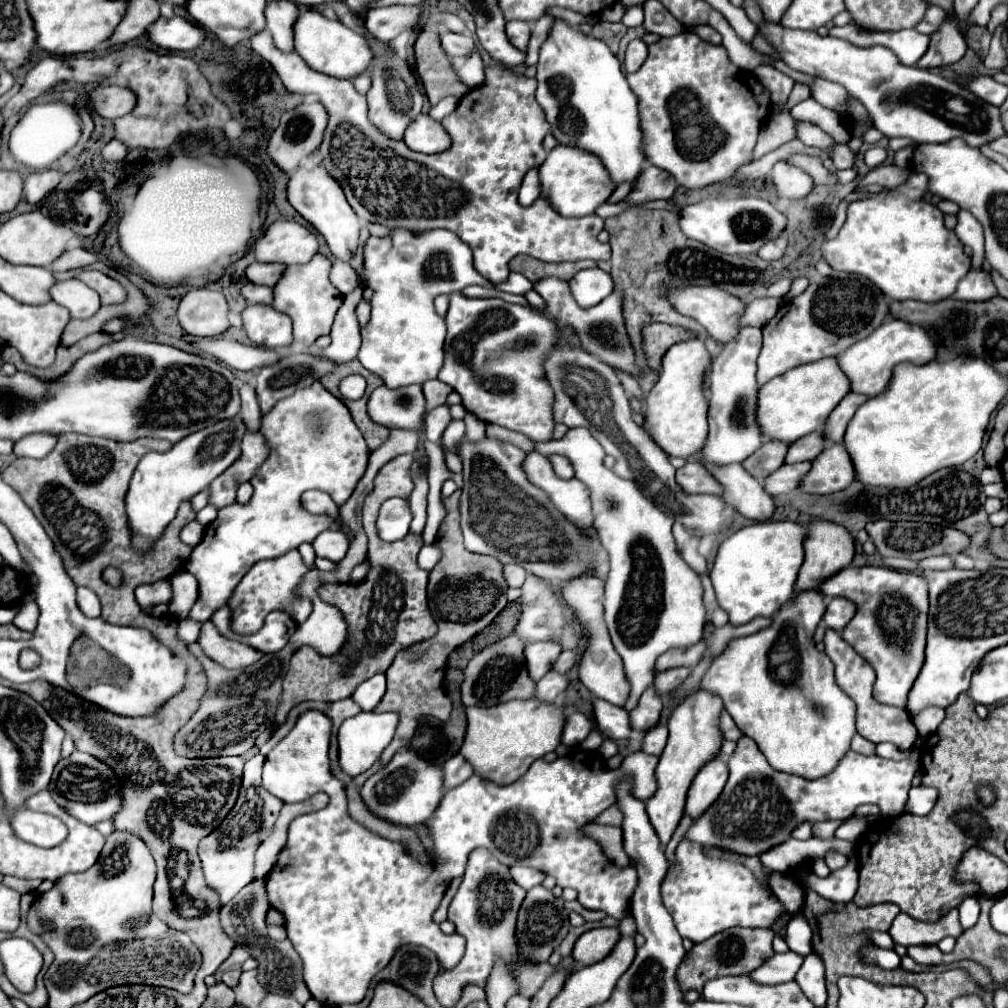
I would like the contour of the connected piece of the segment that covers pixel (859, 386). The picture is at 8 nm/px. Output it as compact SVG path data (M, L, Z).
M888 319L870 337L850 345L844 353L840 353L836 357L836 361L842 369L842 373L848 377L852 393L860 393L866 397L878 397L880 393L884 393L888 389L892 371L896 365L900 365L900 363L924 365L924 363L932 361L934 353L936 353L936 349L932 349L932 341L928 341L928 335L924 333L924 329L920 329L918 325L904 323L900 319Z

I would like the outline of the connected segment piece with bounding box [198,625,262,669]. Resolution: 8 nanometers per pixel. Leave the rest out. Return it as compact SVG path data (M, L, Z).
M202 625L198 643L208 659L216 661L218 665L226 669L244 669L244 667L254 665L262 657L260 651L248 645L224 639L220 633L216 633L214 625Z

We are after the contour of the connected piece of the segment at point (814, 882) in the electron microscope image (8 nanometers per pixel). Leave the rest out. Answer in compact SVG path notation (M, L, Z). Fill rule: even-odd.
M848 857L848 863L842 869L832 871L828 877L820 879L814 873L806 877L806 885L812 887L818 895L834 903L852 901L858 889L858 863L854 857Z

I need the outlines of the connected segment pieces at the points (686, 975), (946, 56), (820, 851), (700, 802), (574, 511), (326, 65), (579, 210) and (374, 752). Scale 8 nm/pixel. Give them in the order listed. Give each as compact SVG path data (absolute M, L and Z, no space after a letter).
M734 927L724 933L716 933L714 937L698 943L692 947L690 953L686 953L682 965L678 967L678 983L684 991L688 989L702 989L706 981L724 977L724 975L746 975L752 969L760 967L764 959L772 957L772 943L774 931L772 929L746 929L746 927Z
M950 21L932 35L930 49L918 61L918 67L920 69L938 69L938 67L952 65L964 57L966 49L968 49L968 45L966 45L962 33L958 31L956 23Z
M788 839L782 845L772 847L770 851L760 855L760 863L766 869L774 869L780 873L786 873L788 869L796 867L806 855L814 857L824 857L826 851L838 851L844 853L846 857L854 853L854 843L848 841L840 841L840 839L830 839L830 841L822 841L822 839L808 839L808 841L798 841L798 839Z
M716 755L710 761L706 761L706 765L702 765L700 773L696 775L688 789L686 813L692 819L696 819L704 809L708 809L708 805L712 805L712 801L716 801L716 797L720 795L720 789L724 787L726 779L728 765L722 759L722 755Z
M532 451L526 453L522 461L522 469L528 477L528 481L542 489L552 505L578 529L592 529L594 531L594 515L592 515L592 505L590 505L590 489L578 481L576 477L572 479L560 479L548 457Z
M306 11L298 17L294 25L294 47L308 67L336 79L354 79L366 73L374 59L374 51L362 33L344 27L336 19L326 19L316 11Z
M562 145L554 147L548 153L546 161L538 167L538 173L540 173L542 195L546 191L550 205L564 217L592 215L602 203L606 203L606 199L614 191L614 185L604 165L600 165L600 159L590 153L582 153L582 149L572 149Z
M362 711L356 717L344 721L338 729L338 763L340 763L340 769L350 777L356 777L356 775L364 773L366 769L370 769L380 759L380 753L384 751L384 747L392 741L396 725L398 725L396 713L364 713Z

